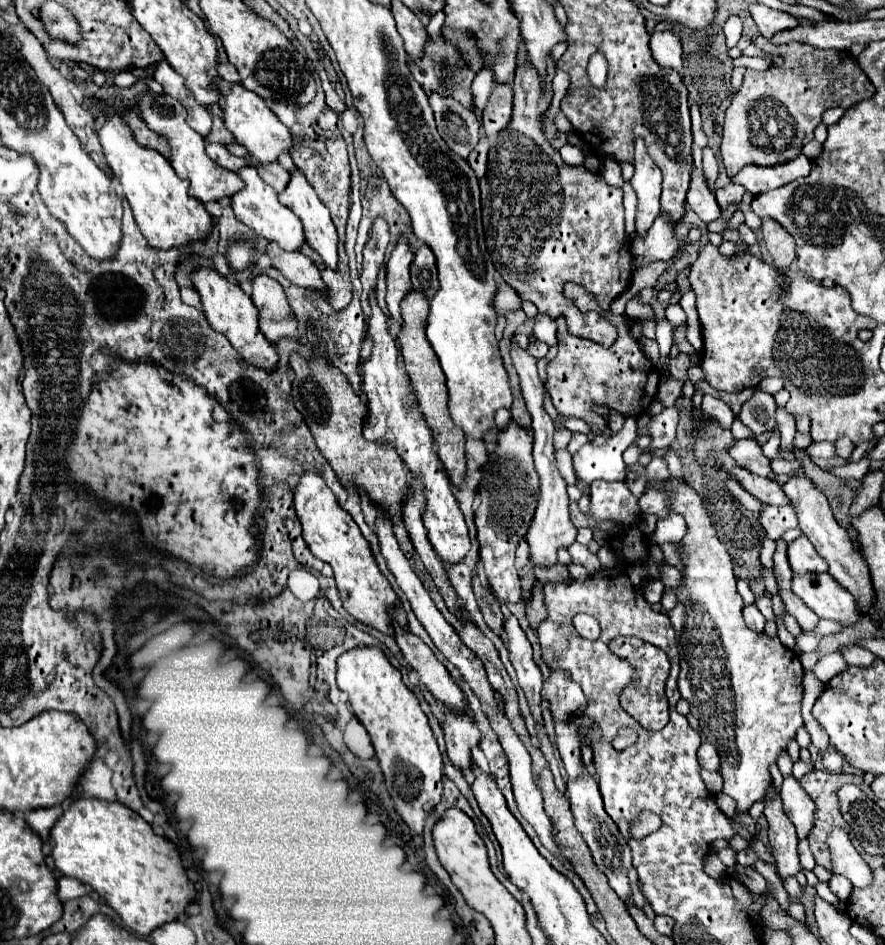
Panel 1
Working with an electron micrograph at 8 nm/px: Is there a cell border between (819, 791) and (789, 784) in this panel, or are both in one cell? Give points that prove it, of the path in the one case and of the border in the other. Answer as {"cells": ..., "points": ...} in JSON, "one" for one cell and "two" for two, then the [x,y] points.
{"cells":"two","points":[[800,781],[805,792],[815,801],[817,807],[815,826],[813,826],[813,830],[811,830],[807,839]]}

